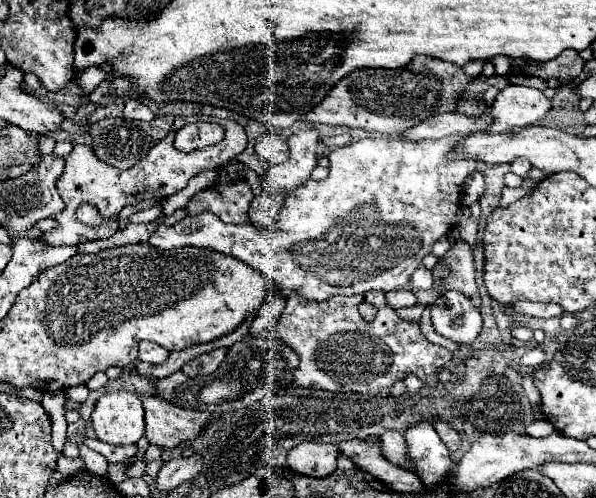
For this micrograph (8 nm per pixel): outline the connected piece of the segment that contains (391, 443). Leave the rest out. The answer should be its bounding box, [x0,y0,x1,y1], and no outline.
[382,430,414,472]

